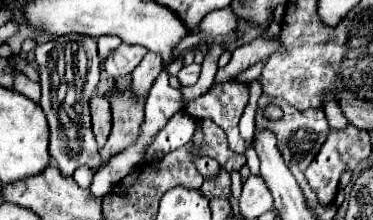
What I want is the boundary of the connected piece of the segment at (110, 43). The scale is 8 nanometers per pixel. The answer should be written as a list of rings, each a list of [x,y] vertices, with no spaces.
[[[104,35],[104,37],[98,37],[96,41],[98,41],[98,53],[100,53],[102,59],[112,55],[118,49],[118,45],[122,43],[116,35]]]

